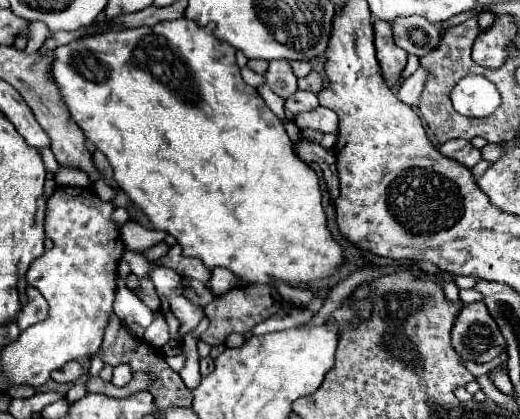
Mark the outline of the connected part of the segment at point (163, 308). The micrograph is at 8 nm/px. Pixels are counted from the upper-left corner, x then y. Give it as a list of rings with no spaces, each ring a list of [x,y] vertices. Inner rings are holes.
[[[124,248],[122,260],[127,262],[132,272],[139,278],[149,278],[155,287],[160,298],[160,312],[166,318],[172,340],[182,342],[184,334],[190,332],[192,328],[198,326],[202,320],[202,310],[192,306],[184,296],[180,288],[180,274],[174,272],[172,268],[152,267],[143,254],[128,252]]]

